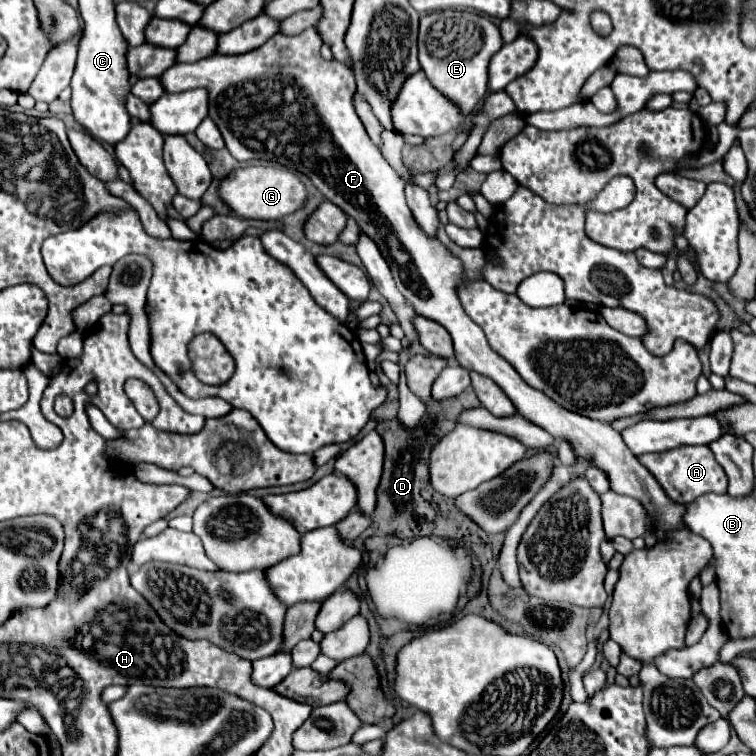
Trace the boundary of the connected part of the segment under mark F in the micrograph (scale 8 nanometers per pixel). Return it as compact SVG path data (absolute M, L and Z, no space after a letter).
M309 28L297 36L275 34L263 46L247 54L239 54L239 56L213 54L209 58L203 58L201 62L173 64L169 70L165 70L165 74L161 74L161 82L165 84L167 92L185 92L189 88L205 88L209 92L209 116L215 120L217 128L221 130L225 146L235 160L239 162L269 160L269 162L279 162L291 170L299 170L301 174L305 174L327 200L339 206L345 214L353 216L359 228L369 238L373 238L373 242L377 244L377 248L381 250L383 258L387 260L393 272L393 280L397 288L401 290L401 294L405 294L407 302L417 310L419 316L439 322L451 334L453 346L455 346L455 358L459 360L463 368L475 370L491 378L509 396L509 400L515 404L521 416L525 416L529 422L547 430L555 440L567 440L579 458L591 462L595 468L605 472L605 476L609 478L611 490L615 494L637 498L647 512L647 524L653 530L657 530L659 536L665 536L673 530L685 530L687 528L683 522L683 516L687 512L685 506L667 498L665 490L655 480L655 476L643 464L639 464L637 456L629 454L629 448L625 446L619 432L615 432L605 422L591 420L587 416L581 416L581 414L575 414L563 408L561 404L547 398L541 390L533 390L505 358L501 358L497 352L491 350L481 326L477 326L467 316L467 312L463 310L461 298L459 298L459 288L467 282L467 272L463 268L463 262L457 256L453 256L453 252L437 236L429 236L417 224L417 220L413 218L405 202L405 194L403 194L405 182L385 162L385 158L381 156L381 150L371 142L371 138L365 132L363 122L355 114L355 108L353 108L355 78L353 78L351 68L345 66L343 62L323 60L319 50L321 50L321 38L315 32L315 28Z

